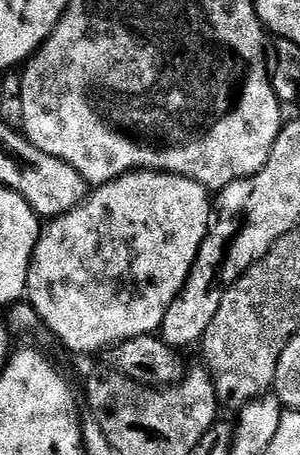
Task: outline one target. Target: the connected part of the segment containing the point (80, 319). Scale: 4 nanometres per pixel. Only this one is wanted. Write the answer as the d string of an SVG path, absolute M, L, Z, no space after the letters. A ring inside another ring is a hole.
M132 170L130 174L122 174L105 185L92 189L81 205L63 214L60 218L50 219L40 229L39 239L31 257L31 267L27 273L26 301L37 312L40 323L71 354L95 354L98 350L118 346L119 343L136 338L142 334L155 334L162 327L165 312L173 304L173 300L183 291L187 277L191 275L193 264L199 255L201 244L207 238L213 225L213 198L208 190L197 180L189 180L183 174L165 174L161 170Z

